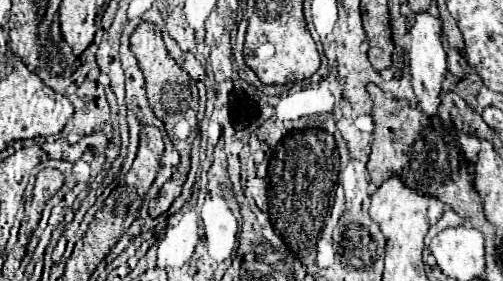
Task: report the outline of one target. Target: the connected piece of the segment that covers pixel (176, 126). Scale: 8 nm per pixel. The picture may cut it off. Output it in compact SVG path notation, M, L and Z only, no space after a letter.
M142 23L134 29L134 33L130 35L130 49L134 53L134 57L138 59L138 65L144 73L146 79L146 97L150 103L150 109L154 111L154 115L166 125L166 133L172 139L174 147L180 153L180 163L178 163L178 179L170 179L168 183L164 183L164 187L160 189L158 199L154 201L154 207L150 211L150 217L158 217L162 213L166 213L170 209L170 205L174 203L174 199L180 195L182 185L186 181L188 169L190 169L190 149L192 143L198 135L198 121L196 121L196 113L198 113L198 89L196 83L190 79L188 73L184 73L176 61L166 53L166 45L162 41L162 33L154 23Z

